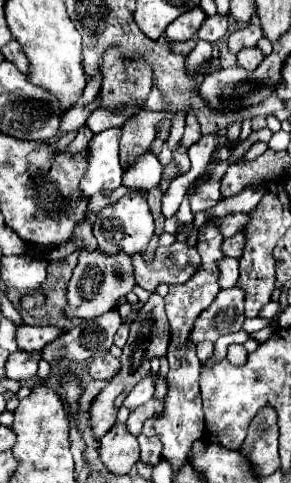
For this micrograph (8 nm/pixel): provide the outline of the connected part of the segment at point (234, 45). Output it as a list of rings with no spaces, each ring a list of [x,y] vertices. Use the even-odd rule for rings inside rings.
[[[257,16],[251,18],[251,24],[245,26],[243,30],[237,30],[235,34],[229,36],[229,50],[233,54],[237,54],[239,50],[243,48],[253,48],[257,46],[257,42],[263,38],[263,32],[261,32],[261,24],[257,24]]]

